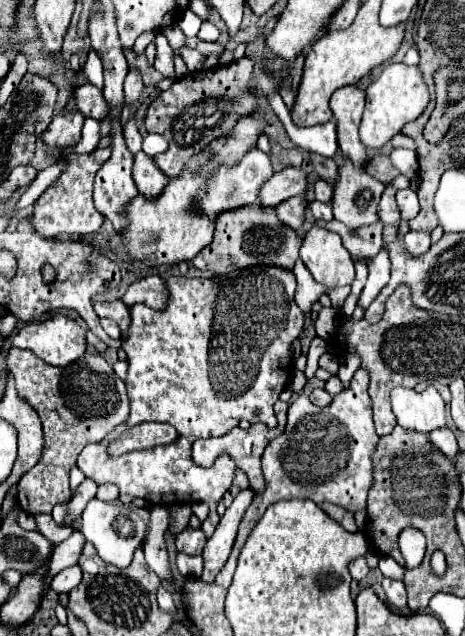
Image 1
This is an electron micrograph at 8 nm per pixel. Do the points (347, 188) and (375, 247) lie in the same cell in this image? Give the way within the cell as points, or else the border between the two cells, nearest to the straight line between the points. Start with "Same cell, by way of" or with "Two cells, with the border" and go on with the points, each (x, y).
Two cells, with the border (334, 219), (340, 221), (341, 223), (344, 223), (348, 227), (348, 230), (355, 230), (359, 227), (364, 227), (365, 225), (370, 225), (378, 222)

